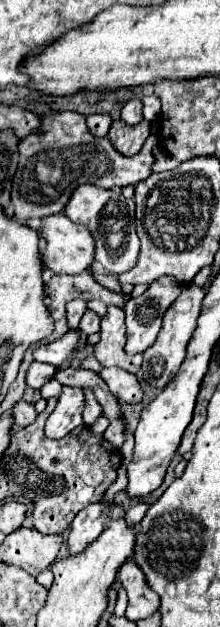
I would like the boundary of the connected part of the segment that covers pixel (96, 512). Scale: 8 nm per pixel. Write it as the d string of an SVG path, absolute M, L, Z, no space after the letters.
M99 501L95 505L87 505L83 511L77 513L67 537L69 553L81 553L81 549L85 549L89 541L95 541L99 537L99 533L109 523L109 511L113 507L115 505L105 505Z

